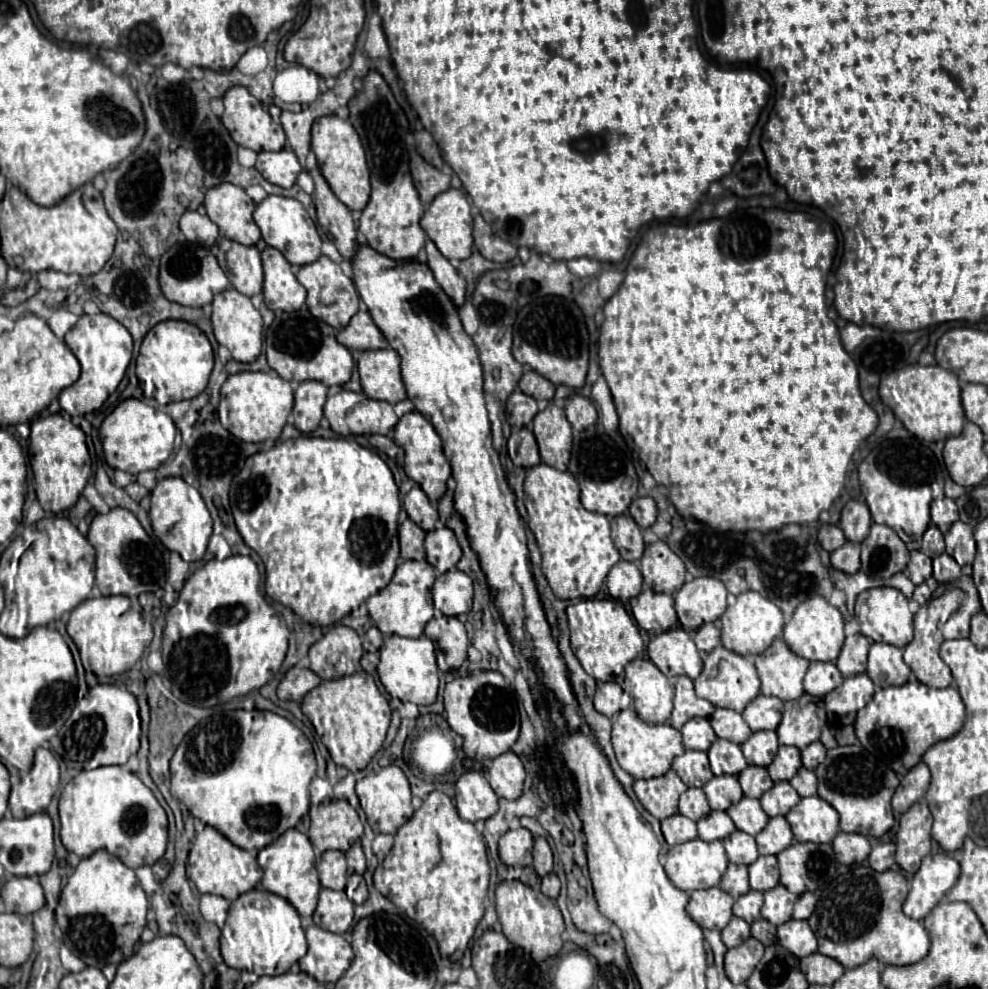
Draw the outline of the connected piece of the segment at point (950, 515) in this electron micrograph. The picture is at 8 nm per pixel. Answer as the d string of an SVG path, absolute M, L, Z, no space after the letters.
M948 497L934 499L930 507L932 507L932 521L938 525L938 529L942 533L946 533L950 529L950 525L954 521L958 521L958 507L952 499L948 499Z

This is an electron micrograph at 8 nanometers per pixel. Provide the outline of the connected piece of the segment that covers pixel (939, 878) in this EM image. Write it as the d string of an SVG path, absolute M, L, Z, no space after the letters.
M948 853L924 857L902 905L904 913L918 921L924 919L944 899L944 893L958 881L958 873L960 865Z

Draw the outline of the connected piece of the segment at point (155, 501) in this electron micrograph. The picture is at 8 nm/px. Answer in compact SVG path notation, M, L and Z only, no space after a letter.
M166 477L158 481L154 491L150 493L150 521L154 535L162 541L168 551L180 553L184 561L198 561L206 553L208 537L212 535L212 517L200 497L200 493L180 477Z

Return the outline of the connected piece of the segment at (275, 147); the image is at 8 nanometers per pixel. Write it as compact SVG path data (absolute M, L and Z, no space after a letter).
M232 87L230 91L226 91L226 95L222 97L224 101L224 115L220 117L224 127L230 131L230 137L242 145L248 147L252 151L280 151L284 147L286 135L280 123L274 125L272 117L268 115L268 111L262 107L262 103L246 89L246 87Z

